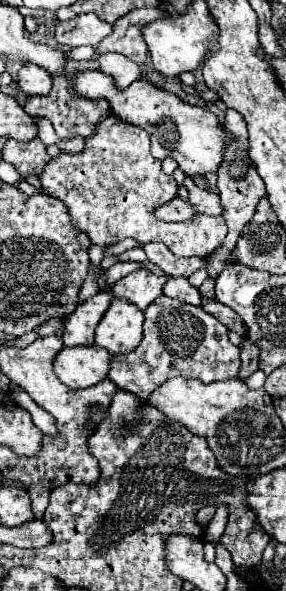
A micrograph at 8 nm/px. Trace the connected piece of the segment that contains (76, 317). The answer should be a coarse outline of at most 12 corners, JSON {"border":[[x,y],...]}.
{"border":[[101,290],[65,318],[65,346],[91,346],[109,308]]}

